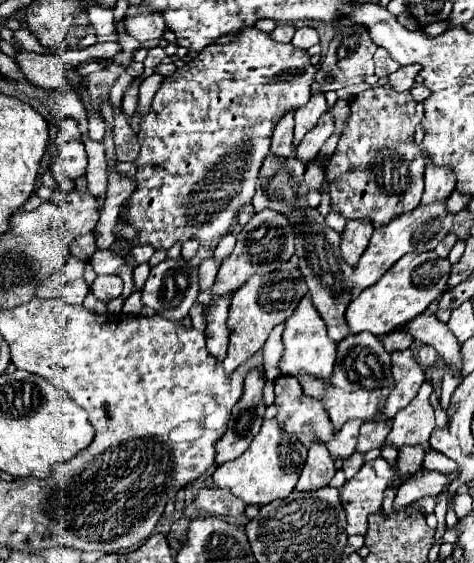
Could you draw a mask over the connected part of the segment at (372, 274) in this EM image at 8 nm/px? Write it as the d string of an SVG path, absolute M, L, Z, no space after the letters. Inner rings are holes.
M437 202L429 206L417 206L413 212L405 212L393 218L391 224L387 224L385 228L377 228L369 240L369 246L361 254L357 266L353 268L353 276L351 276L353 288L369 288L385 274L385 270L389 270L407 252L433 250L437 242L451 232L451 226L453 226L453 214L447 212L445 202Z

